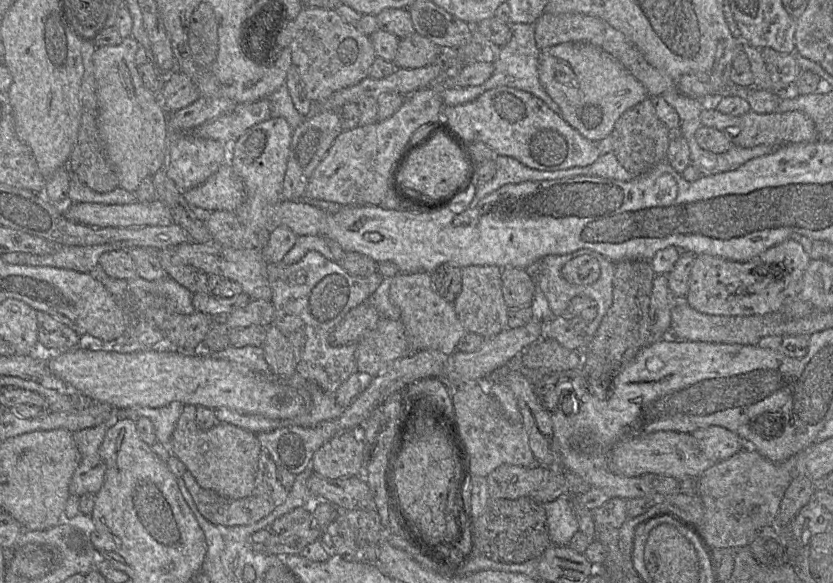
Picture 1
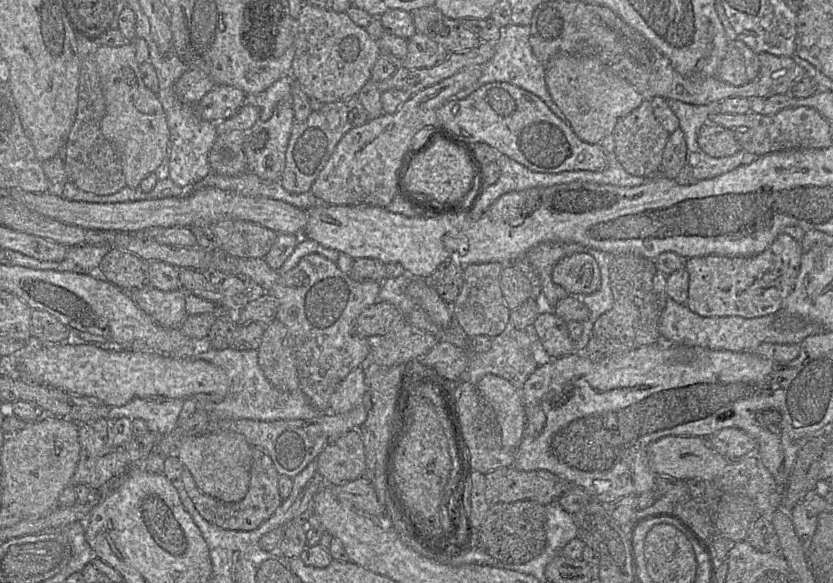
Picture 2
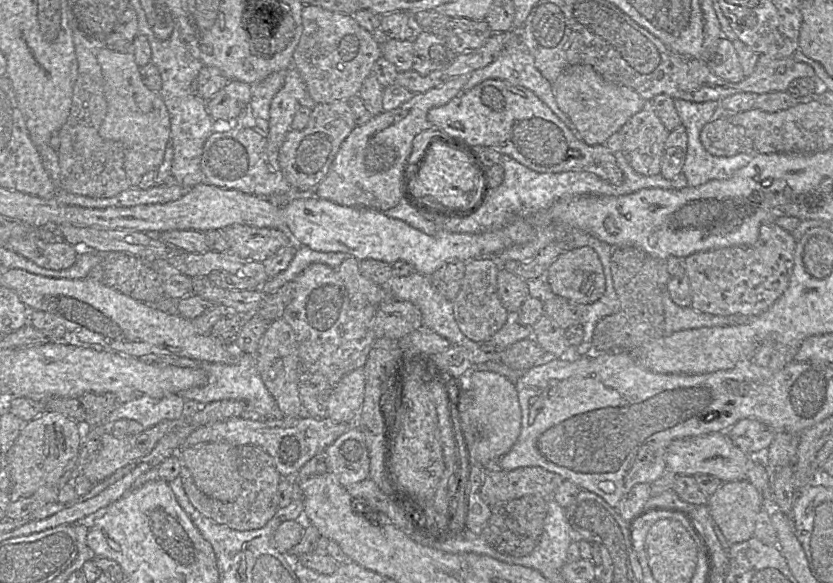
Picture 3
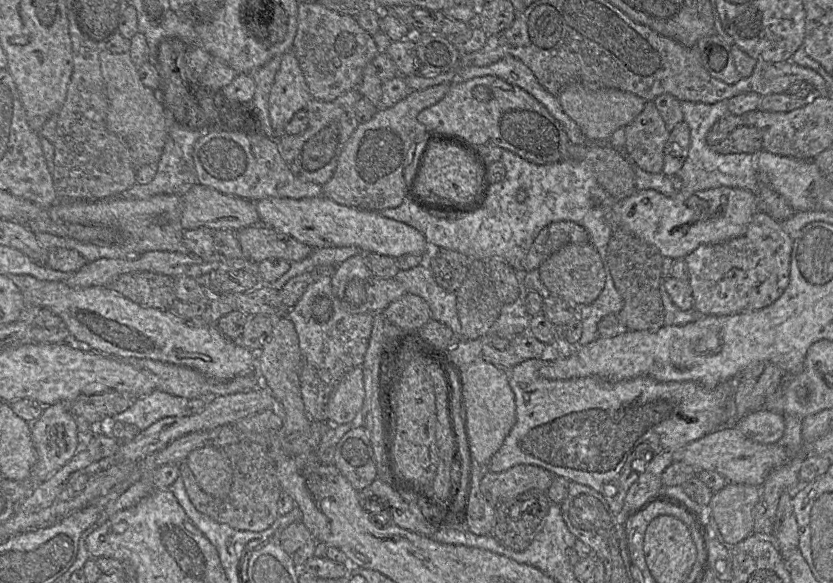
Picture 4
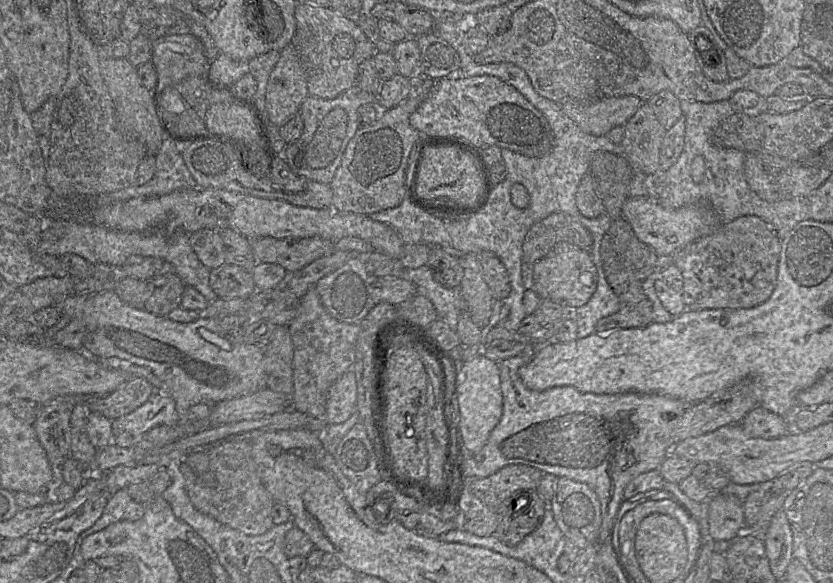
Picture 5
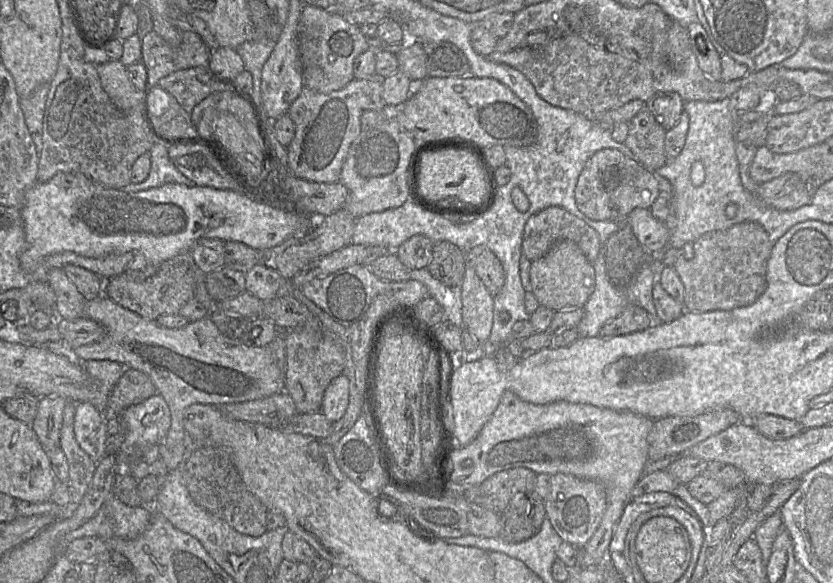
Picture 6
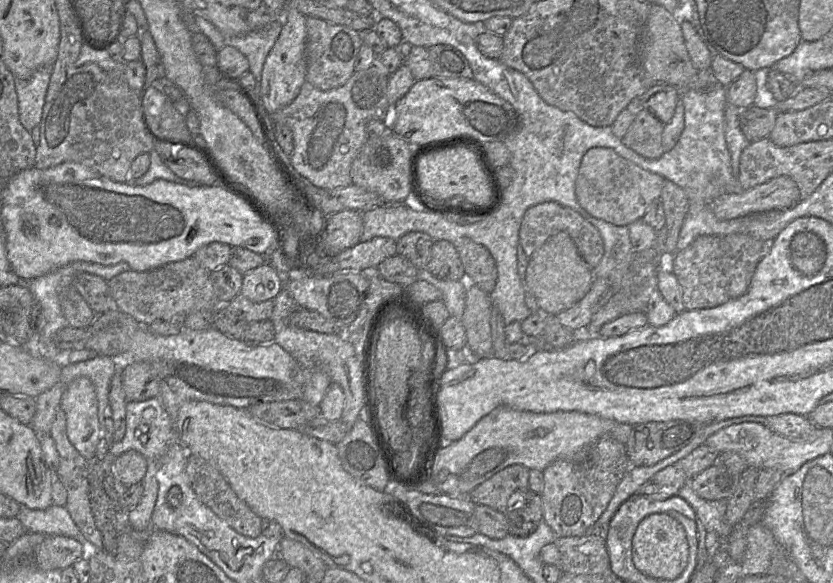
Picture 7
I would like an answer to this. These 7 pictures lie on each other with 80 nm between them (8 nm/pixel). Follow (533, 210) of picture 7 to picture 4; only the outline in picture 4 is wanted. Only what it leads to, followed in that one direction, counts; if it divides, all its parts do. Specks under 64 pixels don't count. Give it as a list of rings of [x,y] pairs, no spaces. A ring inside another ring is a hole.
[[[553,222],[544,227],[533,241],[522,260],[525,272],[538,270],[539,266],[553,253],[567,244],[588,244],[590,237],[582,226],[570,222]]]

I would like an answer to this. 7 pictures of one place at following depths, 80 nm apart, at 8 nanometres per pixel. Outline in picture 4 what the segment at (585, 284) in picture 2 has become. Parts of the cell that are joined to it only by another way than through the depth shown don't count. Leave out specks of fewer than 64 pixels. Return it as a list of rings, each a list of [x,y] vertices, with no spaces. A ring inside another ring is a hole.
[[[567,244],[548,257],[538,268],[547,293],[567,300],[577,307],[591,304],[601,294],[606,274],[596,248],[591,244]]]

